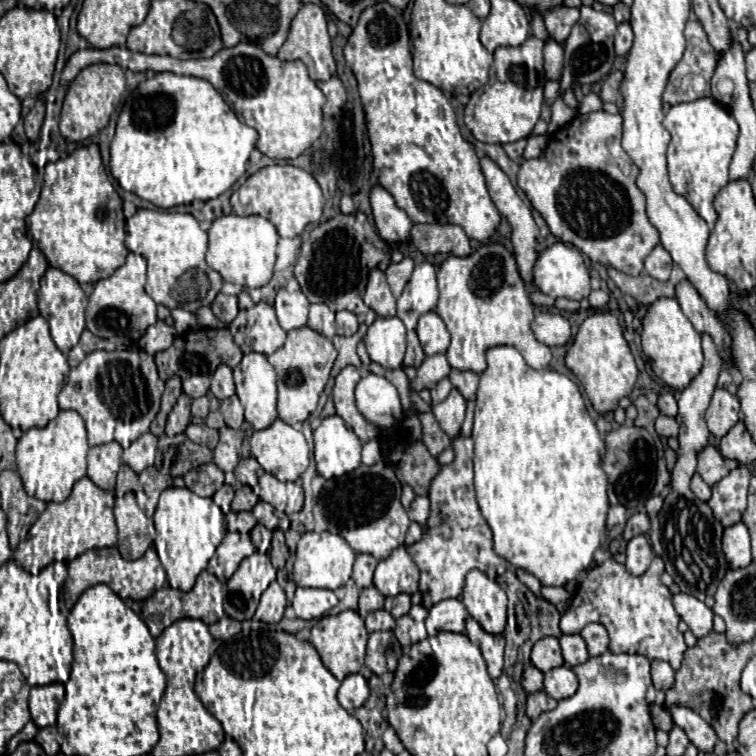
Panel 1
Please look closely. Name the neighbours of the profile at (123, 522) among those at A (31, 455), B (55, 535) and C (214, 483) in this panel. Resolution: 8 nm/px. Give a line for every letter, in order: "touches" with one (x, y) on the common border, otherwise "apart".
A: apart
B: touches (115, 521)
C: apart

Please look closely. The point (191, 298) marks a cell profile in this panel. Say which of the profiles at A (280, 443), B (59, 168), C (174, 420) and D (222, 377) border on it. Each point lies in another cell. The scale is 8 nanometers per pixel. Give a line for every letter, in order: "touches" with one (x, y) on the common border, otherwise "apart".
A: apart
B: touches (125, 236)
C: apart
D: apart

